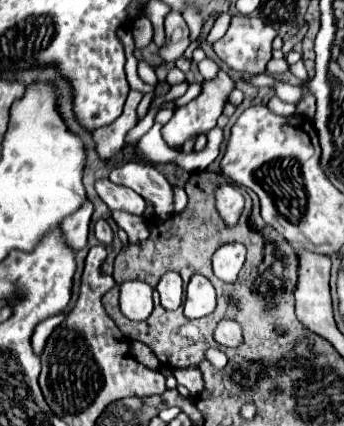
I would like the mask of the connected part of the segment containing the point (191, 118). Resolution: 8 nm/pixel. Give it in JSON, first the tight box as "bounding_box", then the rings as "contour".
{"bounding_box":[161,71,235,147],"contour":[[[219,71],[215,79],[203,81],[203,91],[185,107],[175,109],[175,115],[167,125],[163,125],[161,133],[169,147],[183,145],[193,133],[207,133],[215,127],[223,107],[235,89],[235,81],[225,73]]]}

